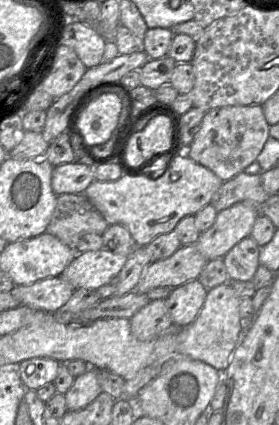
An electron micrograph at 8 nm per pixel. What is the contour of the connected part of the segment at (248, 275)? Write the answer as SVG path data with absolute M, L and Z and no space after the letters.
M249 236L237 243L224 257L229 281L252 281L259 263L260 247Z

